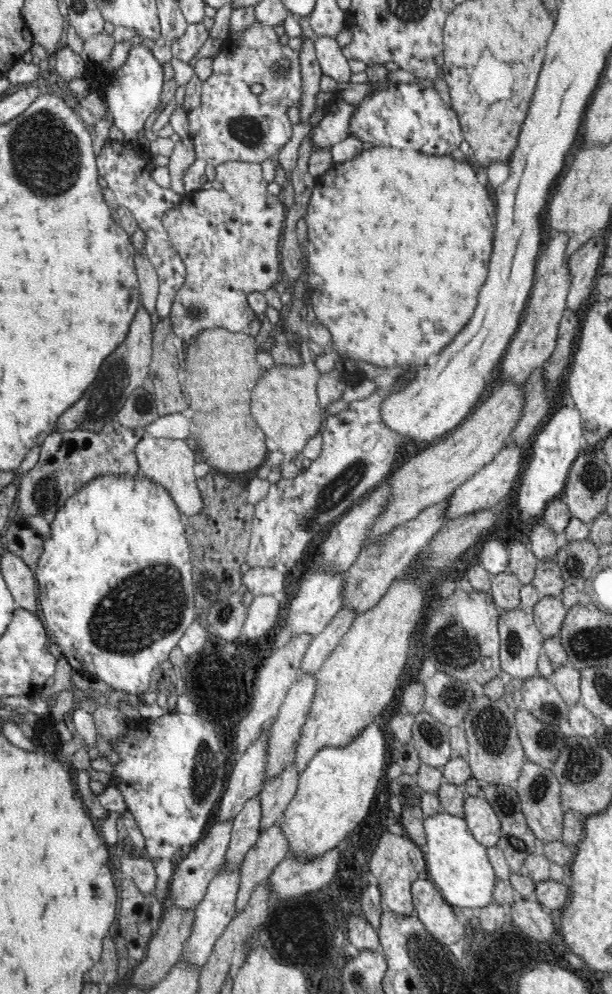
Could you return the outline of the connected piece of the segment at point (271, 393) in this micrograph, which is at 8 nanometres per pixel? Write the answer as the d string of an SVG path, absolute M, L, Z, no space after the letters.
M314 363L308 366L289 367L276 365L263 372L258 384L254 386L251 395L251 416L264 431L265 438L275 442L287 457L296 455L301 458L302 449L306 442L316 434L324 425L324 410L319 404L316 386L321 378L320 372Z

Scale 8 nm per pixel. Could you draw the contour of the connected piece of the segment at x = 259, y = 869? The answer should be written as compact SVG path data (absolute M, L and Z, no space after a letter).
M281 826L264 830L254 847L245 855L240 863L240 887L236 897L236 914L238 914L250 900L252 892L260 883L268 880L275 866L285 860L289 854L289 844Z

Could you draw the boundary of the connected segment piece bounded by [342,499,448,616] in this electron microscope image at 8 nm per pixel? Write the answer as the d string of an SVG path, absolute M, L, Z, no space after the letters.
M442 499L436 504L421 510L418 516L407 520L405 523L395 526L382 540L381 543L364 547L358 558L344 571L344 596L342 607L352 609L357 616L370 610L386 594L389 586L404 573L404 568L412 562L416 554L420 554L422 546L428 546L432 536L448 524L444 517L444 508L448 501Z

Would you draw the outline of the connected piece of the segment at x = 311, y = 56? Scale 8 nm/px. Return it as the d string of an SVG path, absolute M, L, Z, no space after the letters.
M302 38L299 61L302 77L302 93L299 99L301 109L299 114L301 116L300 121L307 123L315 108L316 94L320 91L320 76L323 73L316 56L316 49L314 49L314 40Z

